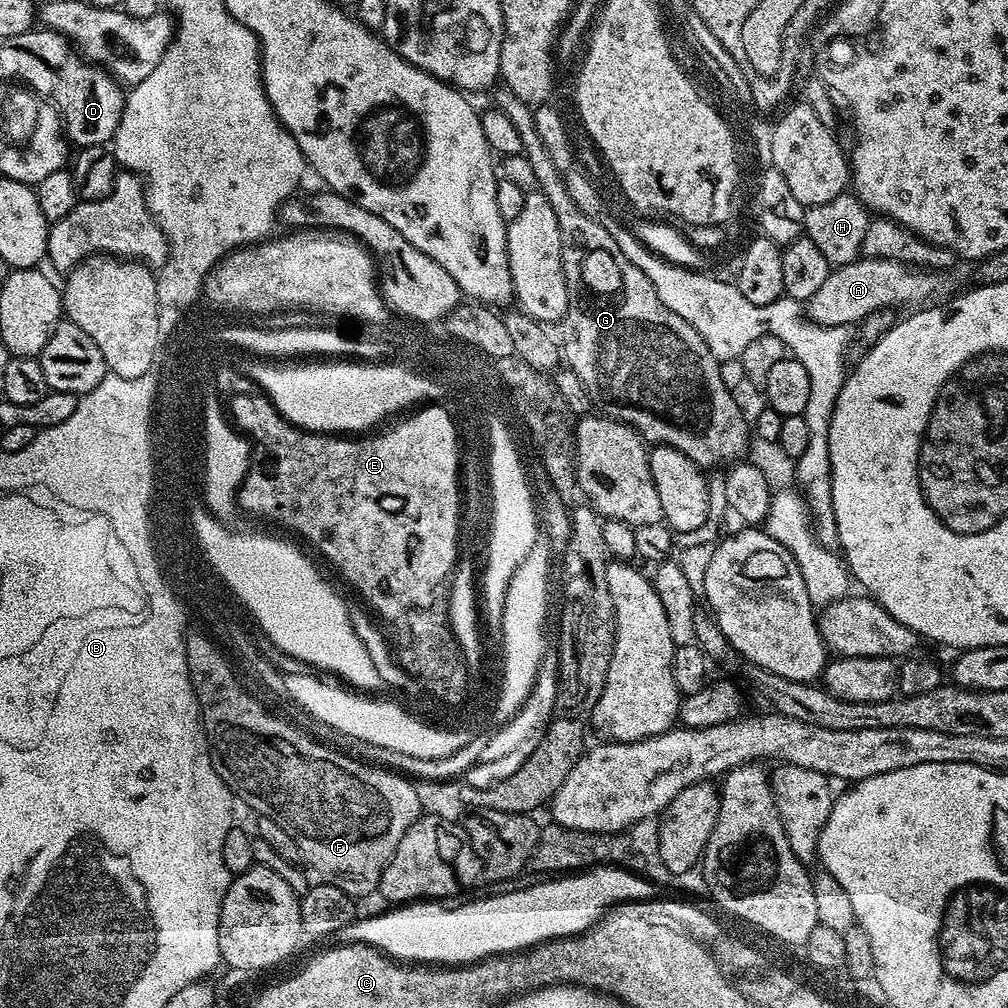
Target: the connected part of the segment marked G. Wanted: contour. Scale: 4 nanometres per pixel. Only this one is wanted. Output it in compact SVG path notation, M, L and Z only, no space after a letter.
M500 90L496 100L494 100L494 104L495 107L502 110L502 114L506 114L506 118L510 118L510 122L514 122L515 128L518 129L518 134L522 138L522 146L524 147L522 154L526 158L526 162L530 162L530 166L534 169L536 187L546 198L546 202L550 202L550 207L554 209L554 214L558 218L558 242L562 242L562 270L564 271L566 286L568 287L568 309L562 321L562 327L564 327L562 356L566 361L567 367L572 368L574 374L578 374L578 378L582 378L582 386L586 386L589 401L595 407L597 404L600 407L597 409L603 415L609 416L612 420L621 420L623 424L629 424L649 445L659 446L665 444L674 450L682 450L682 454L686 454L686 458L690 458L690 462L694 462L702 470L716 468L719 464L731 466L737 463L743 457L740 455L748 448L750 420L749 417L748 420L744 417L744 412L740 409L739 402L734 398L736 397L734 392L727 388L726 383L722 382L722 374L720 373L721 361L710 350L710 346L706 346L702 334L698 334L698 330L694 330L694 326L690 326L690 322L686 322L686 318L678 318L678 314L674 314L674 310L670 310L670 306L666 306L666 302L662 302L662 298L658 298L658 290L654 290L654 282L650 282L650 278L646 278L646 274L642 274L642 270L638 270L638 266L634 266L634 262L630 262L630 258L626 258L626 254L622 254L622 249L618 247L618 242L614 242L614 238L610 238L604 223L595 216L582 214L582 210L578 210L578 206L574 206L574 198L570 198L570 194L566 190L564 173L558 170L558 166L554 166L554 162L550 159L550 154L546 151L546 146L542 146L542 138L538 138L538 128L534 126L533 105L522 102L522 98L518 98L513 92L507 90Z

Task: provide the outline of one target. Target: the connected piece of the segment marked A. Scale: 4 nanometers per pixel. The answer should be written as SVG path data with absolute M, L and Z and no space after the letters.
M861 258L829 271L826 282L822 282L822 290L806 301L806 315L822 326L856 326L883 308L895 309L896 304L920 306L931 301L928 300L931 296L947 297L961 287L963 280L960 270L933 270L882 258Z

